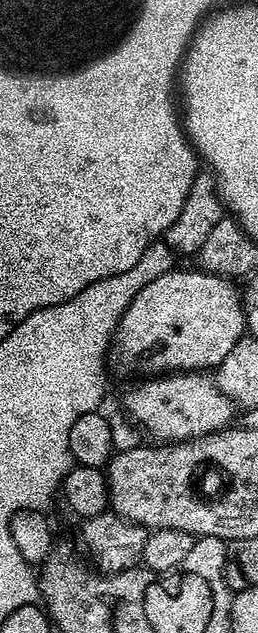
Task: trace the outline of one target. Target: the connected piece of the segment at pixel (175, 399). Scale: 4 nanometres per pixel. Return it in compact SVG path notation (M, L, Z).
M185 371L182 373L159 373L154 377L143 377L140 383L135 383L123 395L123 407L127 415L135 423L140 423L149 434L152 440L160 444L183 443L186 439L200 439L206 435L212 435L218 431L226 431L232 426L231 419L237 412L236 404L232 403L225 393L216 385L210 374L197 371Z

